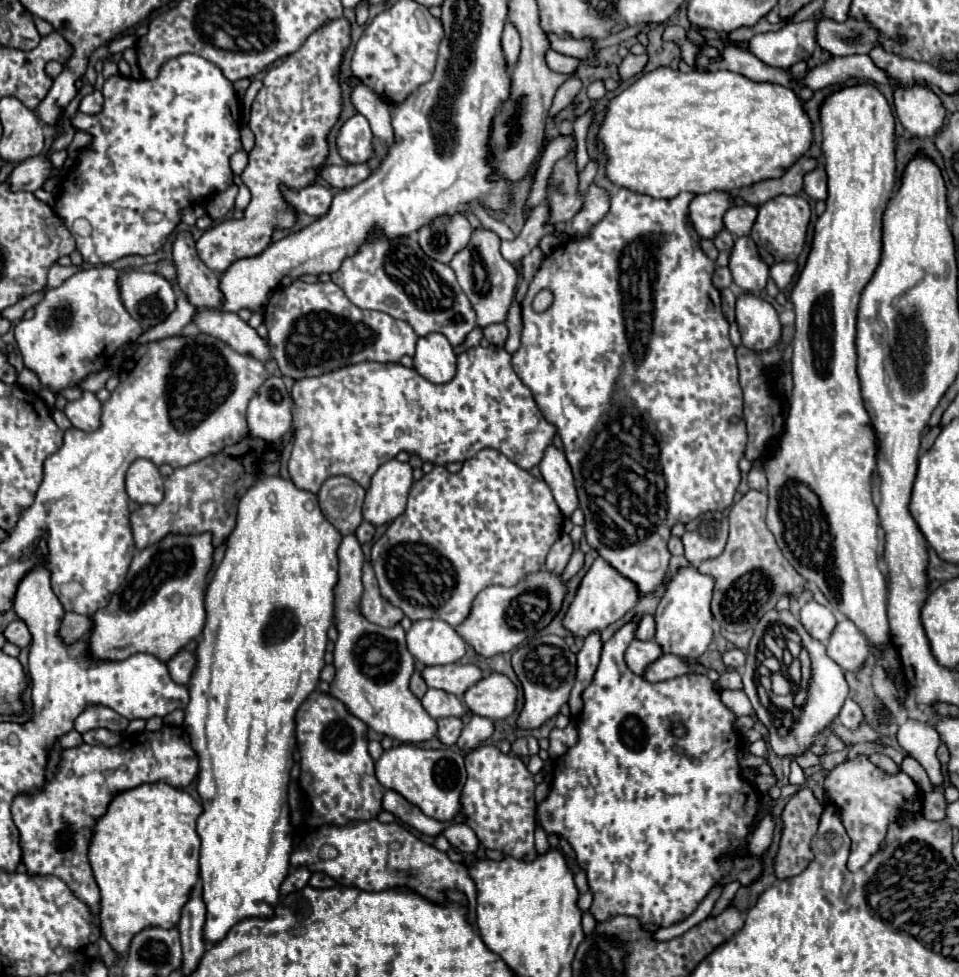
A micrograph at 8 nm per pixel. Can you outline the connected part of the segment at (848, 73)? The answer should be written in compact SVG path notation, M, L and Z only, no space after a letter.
M846 56L846 58L832 58L808 72L804 84L812 90L822 90L834 84L842 84L842 80L858 78L858 80L872 80L878 84L896 86L894 80L888 80L886 74L874 66L870 56Z

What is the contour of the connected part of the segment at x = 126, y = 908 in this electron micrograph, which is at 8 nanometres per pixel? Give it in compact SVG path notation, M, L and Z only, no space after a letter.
M156 782L156 784L142 784L138 788L118 794L110 802L108 812L102 818L98 818L90 844L90 864L102 894L100 902L102 936L118 956L128 952L132 938L140 930L148 926L160 926L160 928L178 926L182 908L190 900L190 892L200 880L200 868L198 868L200 838L196 832L196 820L200 814L202 814L202 804L196 802L188 792L178 790L166 782Z

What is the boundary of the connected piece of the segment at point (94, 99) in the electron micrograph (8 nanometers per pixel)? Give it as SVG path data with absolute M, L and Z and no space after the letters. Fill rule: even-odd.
M96 90L96 92L92 92L92 94L88 94L88 96L84 96L82 98L82 102L80 102L80 112L84 112L84 114L98 114L100 110L102 110L102 104L104 104L104 96L102 96L102 92L100 90Z

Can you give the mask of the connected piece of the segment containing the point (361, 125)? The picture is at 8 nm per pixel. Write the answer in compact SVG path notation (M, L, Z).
M354 114L338 130L338 136L336 136L338 154L350 164L368 162L374 156L372 138L374 134L370 130L366 116Z

